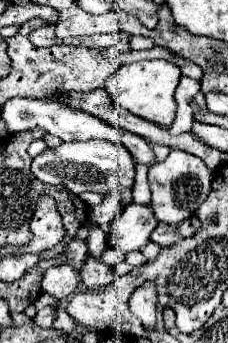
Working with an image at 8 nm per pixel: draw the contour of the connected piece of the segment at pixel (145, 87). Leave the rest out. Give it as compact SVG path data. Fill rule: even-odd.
M164 59L138 61L138 63L122 65L114 75L110 75L106 89L118 107L128 109L134 115L140 115L142 119L148 119L152 123L160 123L164 127L170 127L174 121L174 113L176 113L174 91L176 91L180 73L182 71L178 65L164 61Z

